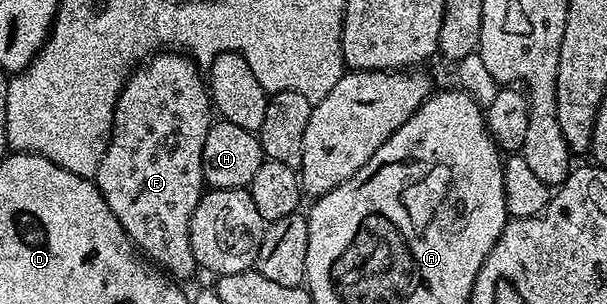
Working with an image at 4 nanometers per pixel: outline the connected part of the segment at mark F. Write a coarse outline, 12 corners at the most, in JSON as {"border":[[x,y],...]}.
{"border":[[191,56],[129,75],[94,183],[172,278],[214,123]]}

